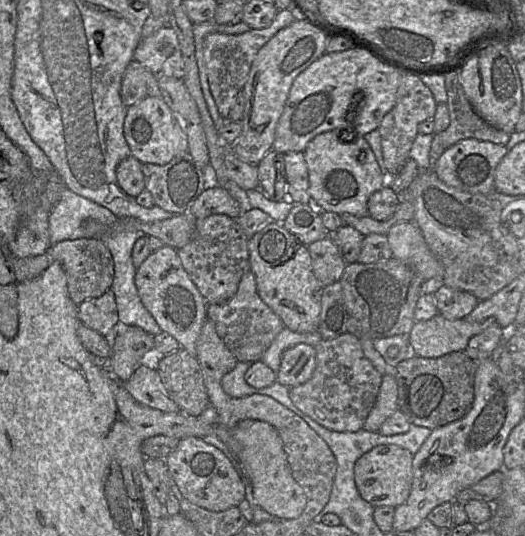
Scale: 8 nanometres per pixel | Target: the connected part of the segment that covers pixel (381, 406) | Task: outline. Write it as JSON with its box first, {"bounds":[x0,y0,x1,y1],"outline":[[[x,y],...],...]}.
{"bounds":[363,371,398,432],"outline":[[[394,371],[382,376],[382,383],[376,402],[368,414],[363,429],[377,432],[381,425],[398,408],[398,384]]]}

